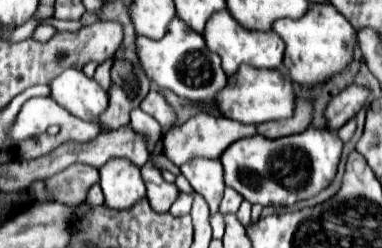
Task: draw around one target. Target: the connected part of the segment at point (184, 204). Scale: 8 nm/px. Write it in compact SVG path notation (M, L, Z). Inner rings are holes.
M180 193L180 197L176 199L176 203L170 207L170 213L174 217L182 217L182 215L188 215L192 209L192 197L186 195L186 193Z

